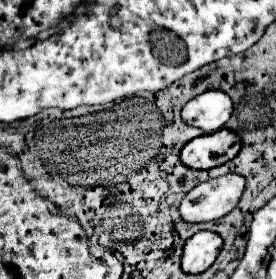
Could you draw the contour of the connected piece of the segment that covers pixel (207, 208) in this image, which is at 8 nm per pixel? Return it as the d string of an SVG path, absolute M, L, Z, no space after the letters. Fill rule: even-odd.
M225 174L195 186L181 202L179 212L187 222L209 222L229 214L245 190L245 176Z

